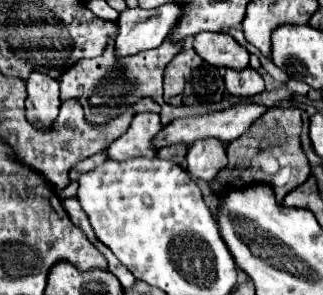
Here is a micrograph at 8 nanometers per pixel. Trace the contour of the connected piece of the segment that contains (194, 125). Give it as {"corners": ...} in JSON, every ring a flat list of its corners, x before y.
{"corners":[[248,104,248,106,234,106,234,108,228,108,224,112,212,112,212,114,204,114,204,116,190,116,190,118,180,118,180,120,174,120,172,124,164,126,158,136,154,136,154,148,164,148,164,146,174,146,174,144,186,144,186,146,192,146,196,140,202,140,202,138,216,138,216,140,222,140,224,144,236,140,238,136,242,136,250,126,252,122,262,116,266,112,266,108,262,104]]}

